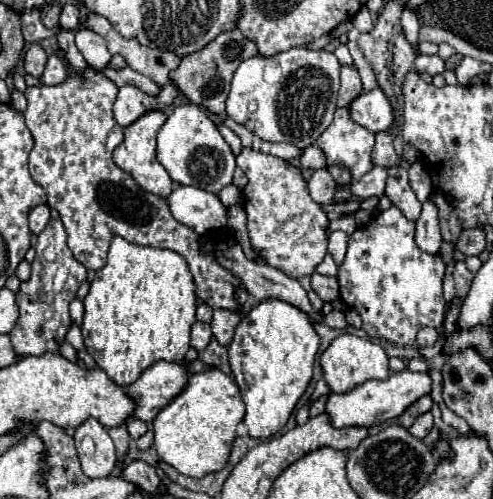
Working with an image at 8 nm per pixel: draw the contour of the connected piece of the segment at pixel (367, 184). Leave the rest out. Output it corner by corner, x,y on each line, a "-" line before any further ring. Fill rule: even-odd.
375,166
371,172
367,172
359,182
351,184
353,200
365,200
369,196
379,196
385,192
387,182
387,168

